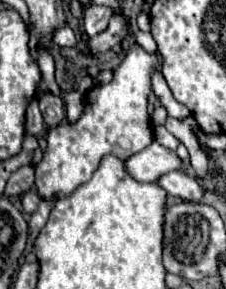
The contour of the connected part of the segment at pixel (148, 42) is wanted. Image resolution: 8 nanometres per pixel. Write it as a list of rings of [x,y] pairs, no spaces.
[[[137,33],[137,43],[147,51],[147,53],[151,53],[151,55],[155,55],[157,53],[157,45],[155,45],[155,39],[149,35],[149,33]]]

